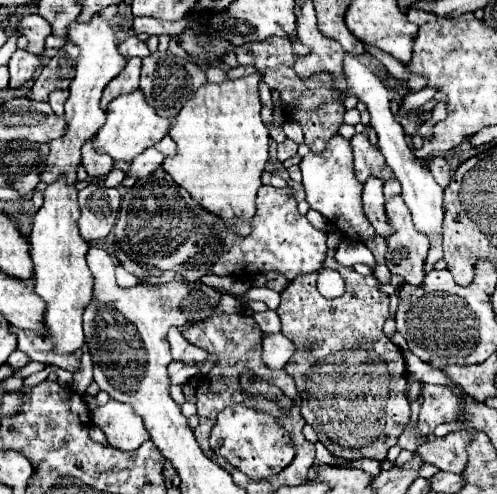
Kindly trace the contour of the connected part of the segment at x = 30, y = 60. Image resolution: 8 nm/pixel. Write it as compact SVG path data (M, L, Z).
M16 50L8 62L10 70L10 88L22 88L28 80L34 78L40 66L40 58L26 50Z

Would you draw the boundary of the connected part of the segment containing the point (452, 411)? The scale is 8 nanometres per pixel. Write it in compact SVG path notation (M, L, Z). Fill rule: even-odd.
M426 384L416 432L428 436L430 432L434 432L438 424L460 418L462 406L464 406L464 398L456 390L446 386Z

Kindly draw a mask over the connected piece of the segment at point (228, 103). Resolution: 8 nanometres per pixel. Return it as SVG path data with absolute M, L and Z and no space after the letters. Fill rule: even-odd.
M250 74L224 84L208 82L204 88L198 88L168 132L178 144L178 152L162 164L176 184L188 190L206 212L220 216L228 232L238 236L252 232L250 222L256 214L254 198L262 186L260 178L268 162L270 136L260 118L260 78L260 74Z

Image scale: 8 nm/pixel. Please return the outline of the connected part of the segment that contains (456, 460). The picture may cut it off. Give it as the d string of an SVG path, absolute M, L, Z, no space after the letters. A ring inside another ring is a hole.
M464 430L450 432L444 438L436 438L432 442L422 444L416 452L420 452L420 456L424 456L424 460L428 464L438 466L440 470L462 472L468 464L466 446L470 444L470 440L472 440L472 436Z

